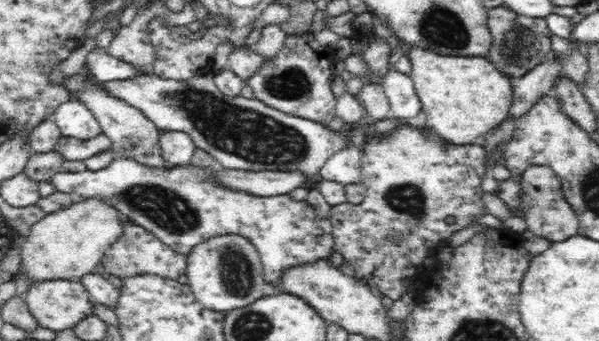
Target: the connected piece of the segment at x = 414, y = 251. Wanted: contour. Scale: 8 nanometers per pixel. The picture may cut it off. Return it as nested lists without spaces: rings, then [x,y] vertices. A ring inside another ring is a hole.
[[[401,120],[400,124],[397,131],[390,132],[388,136],[377,136],[375,139],[368,139],[361,148],[362,183],[365,186],[365,201],[357,205],[341,204],[333,206],[330,210],[329,217],[332,225],[335,251],[342,255],[343,262],[347,262],[347,266],[353,270],[355,276],[361,276],[361,278],[365,278],[369,284],[375,284],[388,302],[403,299],[403,295],[407,293],[407,283],[418,275],[417,272],[425,265],[425,259],[435,257],[442,246],[449,244],[453,233],[460,229],[465,229],[465,227],[471,225],[474,220],[478,220],[479,217],[488,213],[483,204],[482,195],[485,191],[481,187],[481,181],[484,177],[491,175],[489,170],[491,167],[501,165],[505,162],[504,155],[496,153],[496,148],[488,154],[483,146],[476,146],[474,144],[469,146],[457,146],[453,144],[451,147],[445,147],[445,144],[442,144],[442,139],[436,134],[429,136],[429,132],[422,132],[420,129],[411,127],[411,125],[408,125],[407,122],[403,120]],[[490,161],[493,162],[492,166],[488,165]],[[447,217],[454,219],[455,224],[446,223],[445,220]]]

